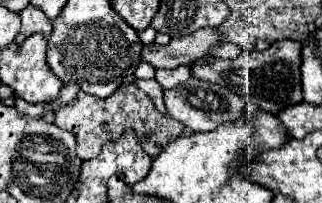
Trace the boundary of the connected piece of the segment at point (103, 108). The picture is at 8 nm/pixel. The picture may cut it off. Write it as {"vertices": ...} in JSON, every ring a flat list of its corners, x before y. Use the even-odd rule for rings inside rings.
{"vertices":[[135,83,123,85,107,99,79,91,75,101,71,101,71,105,65,105,55,113,55,125,75,135,77,155,83,161,93,159,101,151,105,141,117,139,127,129,133,129,137,133,139,145,145,149,145,153,149,153,155,159,173,139,177,139,185,131,185,127,179,121,167,121,167,117,159,115,149,95,143,93]]}

